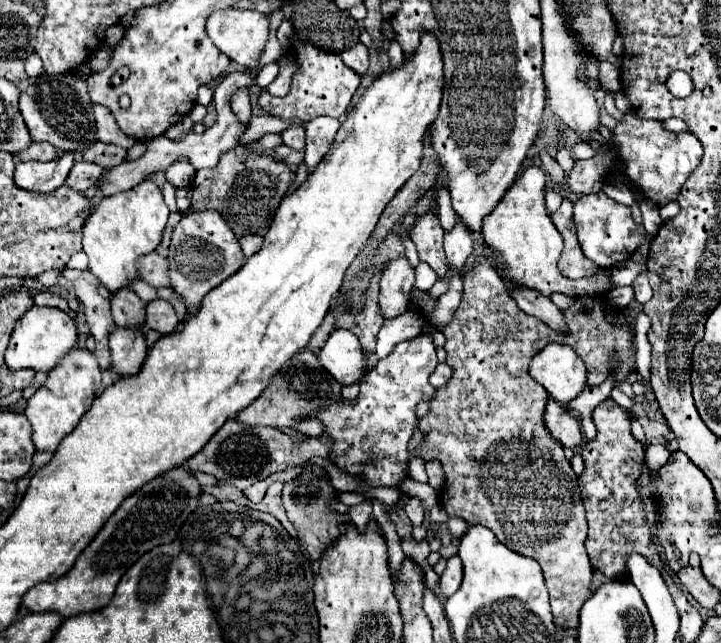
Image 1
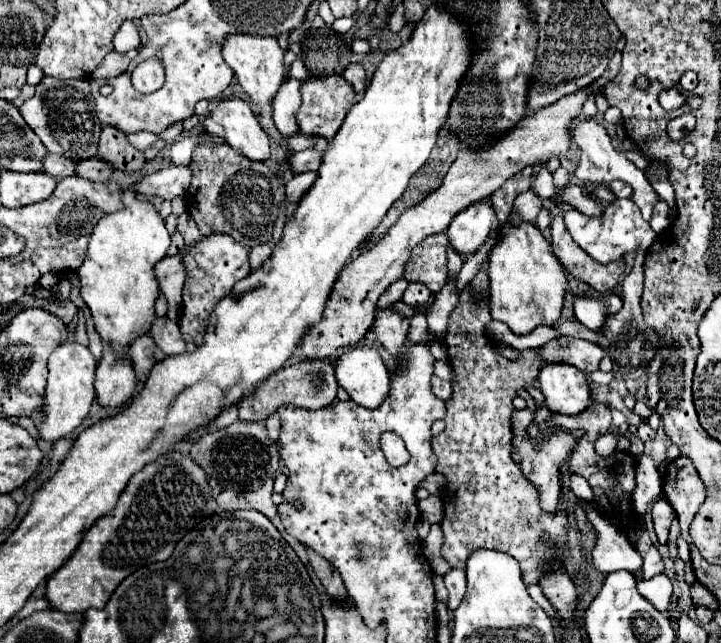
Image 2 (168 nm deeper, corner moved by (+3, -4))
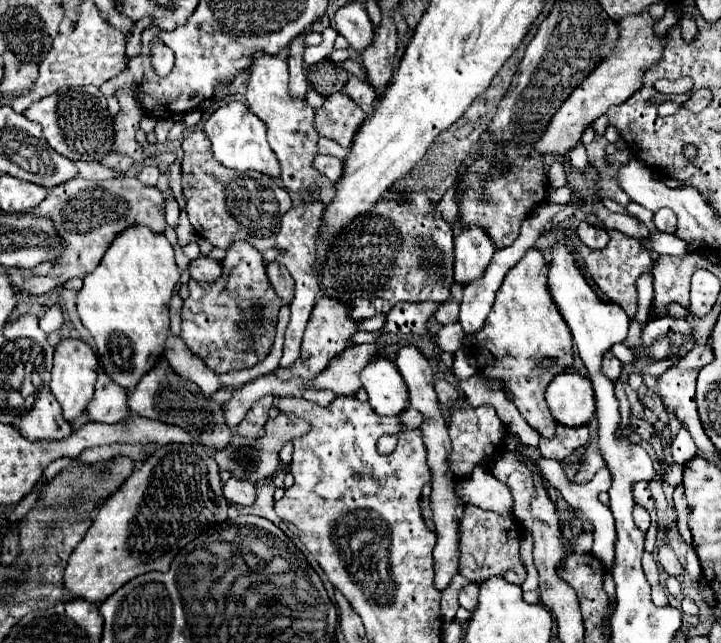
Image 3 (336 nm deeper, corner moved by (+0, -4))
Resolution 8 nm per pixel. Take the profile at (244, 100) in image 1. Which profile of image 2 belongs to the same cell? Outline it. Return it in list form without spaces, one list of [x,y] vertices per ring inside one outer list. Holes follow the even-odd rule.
[[[242,99],[220,101],[202,127],[206,133],[222,137],[236,153],[250,161],[268,161],[272,157],[268,135],[258,125],[250,105]]]

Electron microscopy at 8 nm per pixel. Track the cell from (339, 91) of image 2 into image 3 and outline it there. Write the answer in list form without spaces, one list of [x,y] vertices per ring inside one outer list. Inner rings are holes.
[[[345,93],[329,95],[321,109],[315,113],[315,131],[321,137],[329,137],[337,141],[341,147],[349,149],[351,139],[365,119],[365,111],[351,99],[347,99]]]

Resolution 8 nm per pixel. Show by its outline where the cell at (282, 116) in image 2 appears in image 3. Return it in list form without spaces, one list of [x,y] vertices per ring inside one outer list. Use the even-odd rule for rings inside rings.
[[[299,35],[289,47],[289,91],[293,99],[305,99],[307,95],[307,77],[303,69],[303,51],[305,51],[305,35]]]

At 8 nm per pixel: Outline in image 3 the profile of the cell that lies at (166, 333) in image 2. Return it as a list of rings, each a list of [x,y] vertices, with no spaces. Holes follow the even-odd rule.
[[[169,335],[167,343],[165,343],[165,359],[169,361],[169,365],[183,377],[187,377],[189,381],[197,383],[199,389],[209,397],[211,393],[215,393],[221,383],[217,373],[213,373],[191,349],[185,347],[181,337]]]

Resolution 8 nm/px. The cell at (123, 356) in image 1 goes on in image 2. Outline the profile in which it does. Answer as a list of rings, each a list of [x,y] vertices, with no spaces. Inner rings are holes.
[[[106,347],[96,367],[96,401],[100,407],[122,407],[134,393],[136,375],[130,363],[124,363],[112,355]]]

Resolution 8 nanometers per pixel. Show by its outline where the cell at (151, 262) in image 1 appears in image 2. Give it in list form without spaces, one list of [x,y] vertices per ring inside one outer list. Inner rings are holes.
[[[166,257],[156,265],[156,277],[160,281],[160,289],[168,299],[168,319],[178,321],[180,315],[180,301],[182,301],[182,287],[186,281],[186,267],[182,257]]]

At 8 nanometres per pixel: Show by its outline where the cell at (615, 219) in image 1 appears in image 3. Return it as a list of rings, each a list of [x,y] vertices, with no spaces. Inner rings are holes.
[[[581,221],[581,223],[579,223],[577,235],[579,235],[579,239],[581,239],[587,247],[591,247],[591,249],[603,249],[603,247],[607,247],[607,243],[609,243],[609,239],[611,239],[605,229],[595,227],[595,225],[589,225],[587,221]]]

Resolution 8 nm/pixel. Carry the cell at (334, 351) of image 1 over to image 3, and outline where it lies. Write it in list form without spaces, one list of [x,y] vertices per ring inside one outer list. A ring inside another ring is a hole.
[[[387,357],[373,359],[361,371],[361,385],[369,395],[369,405],[377,415],[399,415],[407,409],[407,387],[395,363]]]

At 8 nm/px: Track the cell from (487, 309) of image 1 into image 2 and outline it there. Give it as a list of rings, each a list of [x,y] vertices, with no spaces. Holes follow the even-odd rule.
[[[482,268],[476,277],[464,288],[459,296],[459,300],[470,302],[460,303],[454,309],[454,327],[448,327],[446,333],[446,349],[450,357],[450,365],[454,369],[454,383],[452,383],[452,397],[446,401],[446,429],[432,439],[432,449],[438,457],[436,473],[442,473],[446,477],[446,493],[442,493],[444,499],[444,519],[442,519],[442,531],[444,531],[444,545],[442,545],[442,555],[444,559],[458,569],[466,569],[468,557],[478,551],[478,549],[492,549],[492,551],[502,551],[512,555],[522,571],[522,579],[526,585],[538,583],[542,569],[552,557],[552,545],[558,547],[560,561],[564,563],[564,547],[566,547],[566,525],[568,517],[564,513],[556,515],[544,515],[540,511],[538,499],[536,499],[536,487],[528,487],[524,483],[524,475],[520,475],[520,467],[512,463],[510,453],[512,453],[512,413],[514,405],[512,399],[518,395],[518,389],[524,385],[536,385],[538,371],[540,371],[540,357],[538,349],[526,349],[518,351],[520,359],[518,361],[508,361],[500,355],[496,343],[484,333],[484,325],[492,321],[489,305],[489,279],[485,270]],[[476,287],[478,294],[482,297],[480,303],[476,303],[470,293],[470,289]],[[475,304],[475,305],[474,305]],[[482,305],[482,306],[476,306]],[[484,307],[478,317],[478,311]],[[548,535],[552,539],[550,543],[542,543],[542,537]]]

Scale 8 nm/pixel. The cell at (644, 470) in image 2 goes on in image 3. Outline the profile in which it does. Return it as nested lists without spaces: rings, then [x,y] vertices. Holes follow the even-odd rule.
[[[635,505],[633,507],[633,519],[635,519],[635,525],[645,533],[649,529],[649,523],[651,523],[651,517],[649,517],[649,511],[643,507],[643,505]]]

